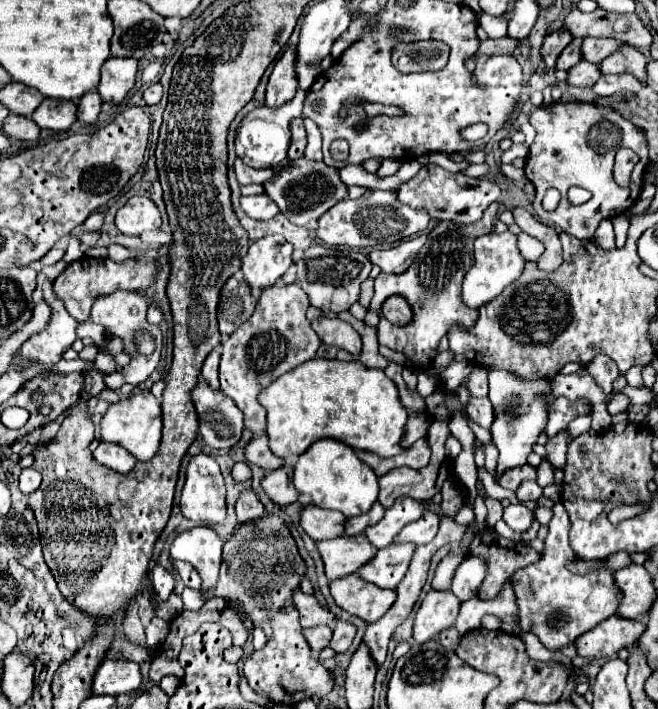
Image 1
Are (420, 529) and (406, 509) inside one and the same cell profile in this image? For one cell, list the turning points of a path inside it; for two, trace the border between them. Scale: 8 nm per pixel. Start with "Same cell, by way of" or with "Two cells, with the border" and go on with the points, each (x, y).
Two cells, with the border (394, 543), (395, 536), (397, 536), (397, 534), (399, 534), (399, 532), (407, 524), (414, 522), (416, 519), (422, 518), (425, 509)

